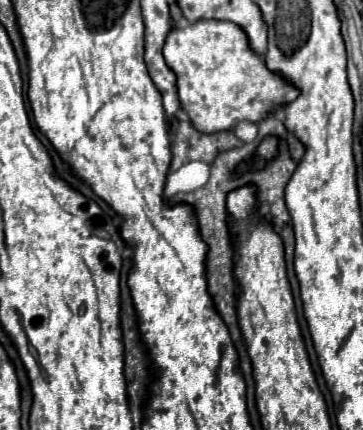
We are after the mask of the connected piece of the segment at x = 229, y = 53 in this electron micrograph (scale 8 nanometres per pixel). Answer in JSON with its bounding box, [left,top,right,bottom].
[162,19,296,133]

